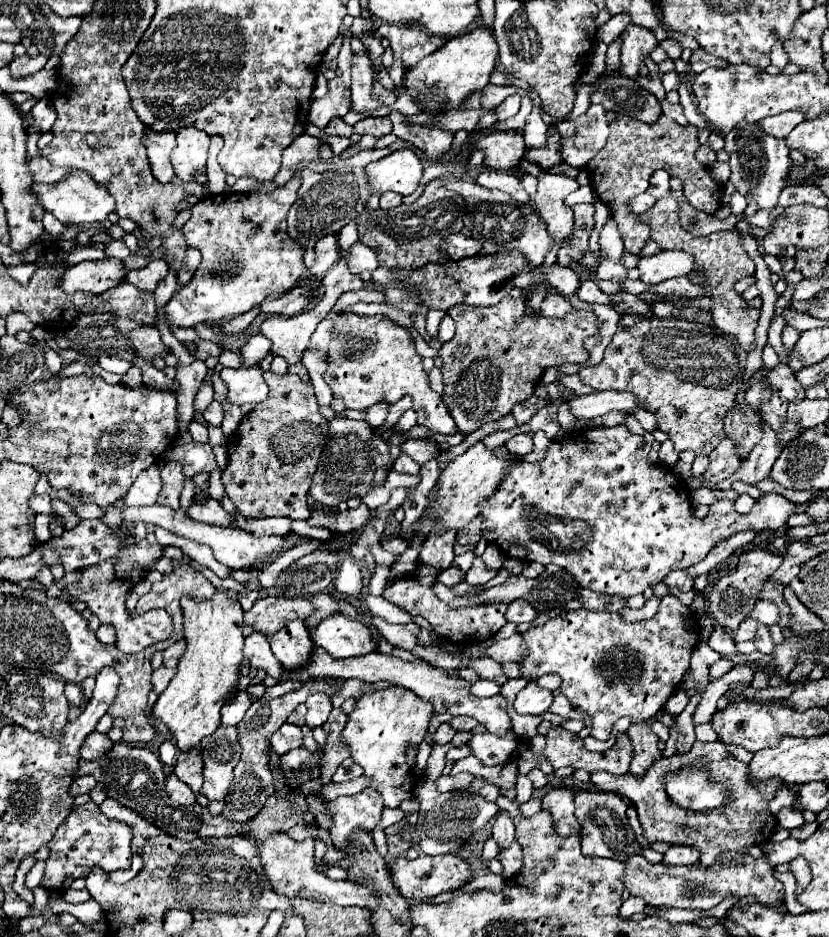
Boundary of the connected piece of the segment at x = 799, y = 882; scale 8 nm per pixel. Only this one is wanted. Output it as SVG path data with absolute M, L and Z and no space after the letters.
M798 857L790 862L790 871L796 879L796 891L795 896L799 895L809 884L812 879L811 871L806 860L802 857Z

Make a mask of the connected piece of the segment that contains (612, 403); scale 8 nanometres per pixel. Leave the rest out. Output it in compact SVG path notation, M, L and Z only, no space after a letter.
M596 391L586 397L574 397L568 401L570 413L578 419L594 419L600 415L606 415L608 411L630 411L640 409L636 403L634 393L622 393L622 391Z

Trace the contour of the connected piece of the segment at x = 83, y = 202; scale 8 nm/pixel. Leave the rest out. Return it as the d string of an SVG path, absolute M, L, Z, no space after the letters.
M76 169L68 171L68 175L58 183L34 183L32 193L36 193L44 211L52 213L64 225L106 221L108 215L114 211L114 199L108 195L108 191L104 187L96 185L88 173L82 173Z

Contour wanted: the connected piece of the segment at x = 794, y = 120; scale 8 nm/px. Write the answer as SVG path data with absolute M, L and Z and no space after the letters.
M784 111L784 113L774 115L774 117L764 117L764 119L756 121L756 125L764 133L768 133L770 137L784 139L792 131L792 127L796 127L802 121L804 121L804 113L800 113L800 111Z

